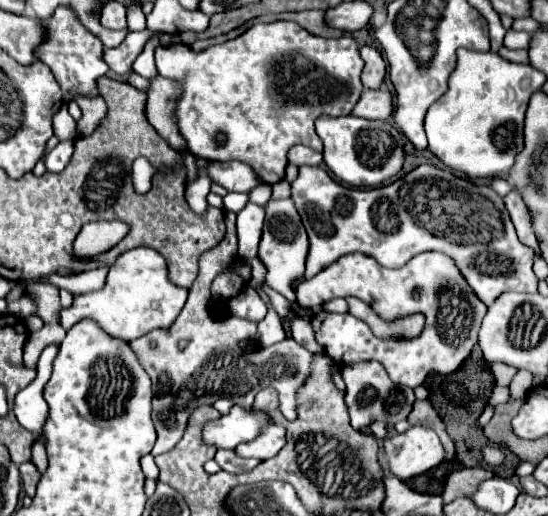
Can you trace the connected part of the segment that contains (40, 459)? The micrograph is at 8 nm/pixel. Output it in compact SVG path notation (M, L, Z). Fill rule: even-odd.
M36 438L34 440L34 446L32 446L32 462L34 466L38 468L38 472L44 472L48 468L48 460L46 460L46 450L44 450L44 444Z

